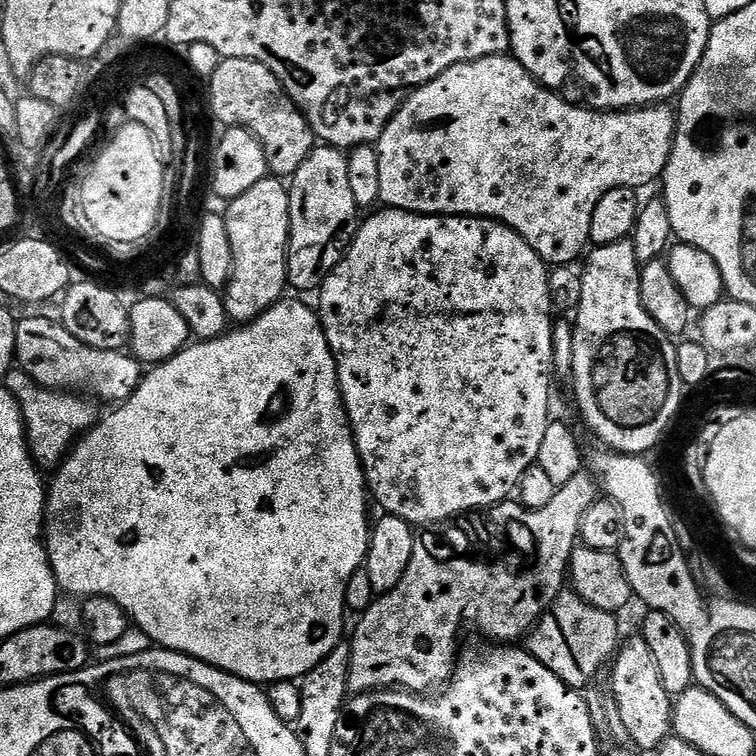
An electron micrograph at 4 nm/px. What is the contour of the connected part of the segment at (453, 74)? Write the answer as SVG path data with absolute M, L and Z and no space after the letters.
M511 54L478 58L473 64L450 66L450 70L438 74L438 78L408 93L404 105L388 123L382 138L376 141L374 147L378 154L379 203L403 212L417 212L419 216L479 216L486 220L496 220L514 229L543 258L545 264L572 264L580 255L581 259L589 247L590 218L594 218L594 206L598 206L603 196L619 188L643 190L651 180L659 181L663 177L676 137L676 112L668 107L667 103L661 102L643 108L629 108L623 112L597 112L587 106L579 108L576 104L568 105L560 94L537 84L536 79Z

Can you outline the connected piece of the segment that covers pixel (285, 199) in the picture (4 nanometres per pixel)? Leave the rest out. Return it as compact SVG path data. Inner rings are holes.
M265 178L250 186L246 194L234 198L227 205L228 212L223 213L226 222L226 234L230 234L230 254L232 255L232 273L227 288L222 295L229 321L237 325L249 324L262 313L275 306L276 301L285 299L288 288L288 231L290 230L290 198L285 181L280 178Z

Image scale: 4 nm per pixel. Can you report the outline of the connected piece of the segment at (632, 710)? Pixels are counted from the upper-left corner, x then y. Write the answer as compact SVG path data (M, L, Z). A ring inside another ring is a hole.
M643 635L623 641L622 647L615 653L612 665L611 699L618 706L619 715L625 725L633 745L638 749L657 751L673 731L674 700L665 690L658 675L658 668L654 663L654 656L650 653L650 646L646 646Z

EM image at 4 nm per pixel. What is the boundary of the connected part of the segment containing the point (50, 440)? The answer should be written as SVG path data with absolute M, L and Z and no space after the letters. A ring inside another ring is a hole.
M13 370L8 373L6 387L14 399L20 403L22 418L24 419L24 435L28 438L28 449L32 452L32 459L36 461L41 469L47 470L49 468L49 470L55 470L59 468L78 437L97 423L98 415L96 416L96 408L92 405L95 403L75 391L41 388L25 372L19 370Z

